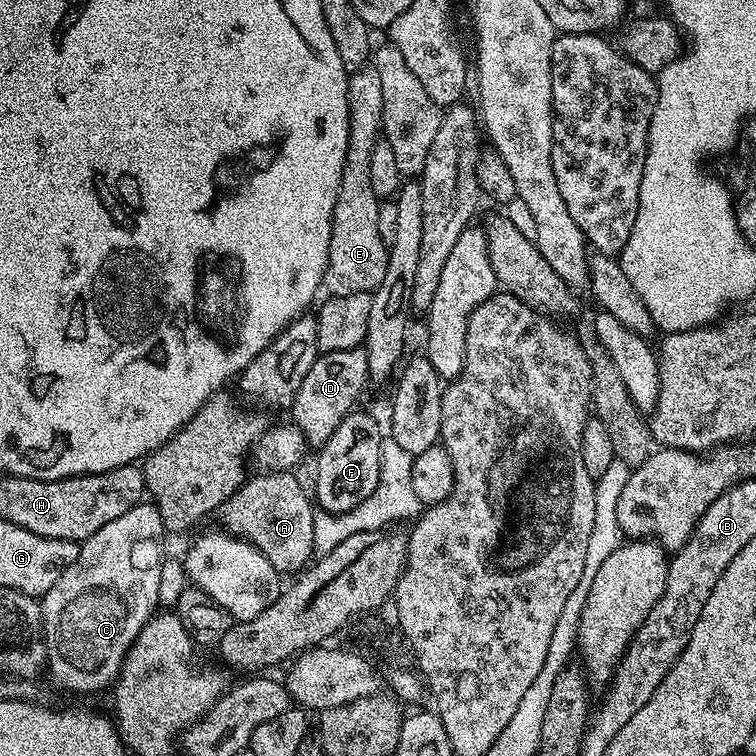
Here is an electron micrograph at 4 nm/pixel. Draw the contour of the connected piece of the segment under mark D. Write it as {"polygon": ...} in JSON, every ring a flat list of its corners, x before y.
{"polygon":[[364,346,324,352,320,359,314,362,290,409,290,415,293,416,291,419,304,433,304,439,309,445,323,446,334,434,335,428,359,405,356,403,368,384,368,372,370,373,370,361,367,347]]}

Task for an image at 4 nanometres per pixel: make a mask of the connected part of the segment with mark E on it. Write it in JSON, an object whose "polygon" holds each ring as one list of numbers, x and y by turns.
{"polygon":[[365,66,353,71,348,78,348,113,350,126,348,127,348,149,346,162,342,174,342,186,334,206,332,215,332,237,330,238,330,254,328,255,328,268,324,272,323,287,329,288,332,296,349,296,363,292,375,293,380,283,386,278,389,245,384,243,382,234,379,233,379,208,381,197,374,194,374,186,370,184,370,158,377,151,376,139,382,133,384,122,384,103,382,102,382,78,375,67]]}

